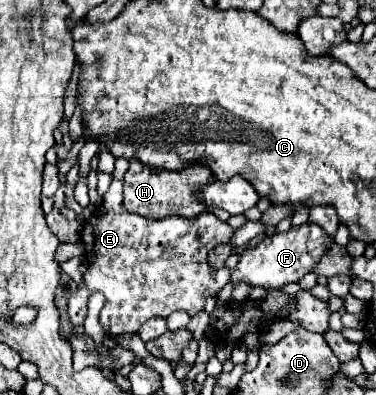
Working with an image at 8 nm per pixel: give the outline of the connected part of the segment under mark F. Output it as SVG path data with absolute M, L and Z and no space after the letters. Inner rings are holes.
M304 223L300 227L290 227L290 231L286 233L268 235L254 249L240 253L240 263L236 269L232 269L232 281L246 281L252 287L264 289L278 289L292 281L300 281L306 273L314 271L332 243L334 237L326 235L326 231L322 231L322 227L318 227L316 223Z

